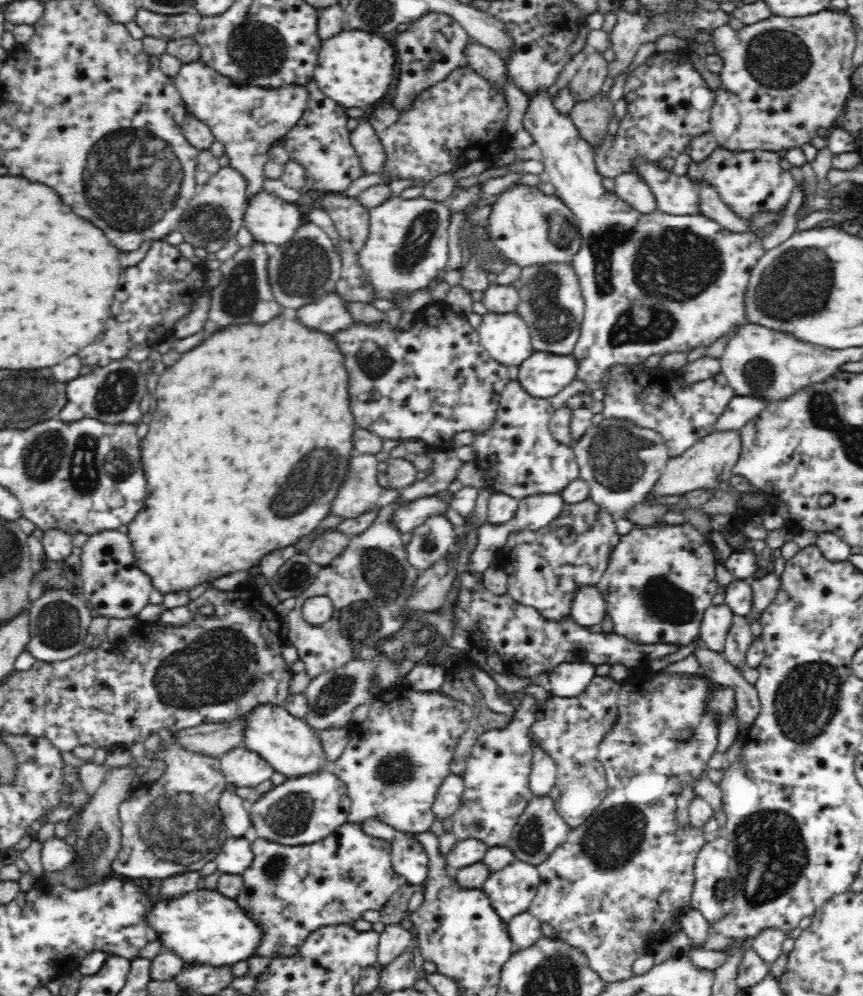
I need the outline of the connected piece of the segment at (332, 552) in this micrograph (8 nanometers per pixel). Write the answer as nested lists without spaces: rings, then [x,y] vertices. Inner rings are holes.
[[[330,530],[318,536],[308,548],[308,557],[320,567],[330,565],[335,557],[344,552],[349,544],[350,536],[342,531]]]

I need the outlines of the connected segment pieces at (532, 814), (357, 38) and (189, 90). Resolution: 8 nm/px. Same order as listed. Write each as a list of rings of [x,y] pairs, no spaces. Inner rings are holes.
[[[548,794],[538,796],[538,798],[533,796],[527,803],[524,812],[518,818],[517,826],[513,829],[512,837],[506,844],[506,847],[514,853],[517,860],[537,866],[547,857],[548,853],[553,852],[560,844],[564,844],[572,829],[563,821],[556,809]]]
[[[344,27],[342,32],[326,38],[318,51],[313,73],[320,91],[344,109],[370,106],[382,99],[394,78],[396,52],[384,37],[364,29]]]
[[[202,60],[182,65],[173,80],[187,112],[207,124],[215,141],[224,146],[229,166],[246,177],[247,207],[263,189],[265,164],[271,149],[282,144],[282,138],[307,110],[309,90],[304,85],[266,89],[234,83]]]

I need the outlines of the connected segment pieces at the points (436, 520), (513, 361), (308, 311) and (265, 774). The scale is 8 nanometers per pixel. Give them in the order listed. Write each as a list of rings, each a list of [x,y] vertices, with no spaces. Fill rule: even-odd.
[[[446,515],[429,516],[412,531],[410,543],[405,547],[408,563],[415,571],[427,570],[442,560],[455,544],[454,526]]]
[[[488,312],[477,331],[487,355],[500,364],[519,366],[535,352],[527,324],[516,312]]]
[[[326,293],[292,312],[298,314],[304,326],[331,335],[338,329],[347,328],[354,321],[344,303],[345,300],[338,293]]]
[[[244,745],[230,749],[220,757],[222,772],[232,789],[242,786],[255,788],[271,780],[274,769],[258,753]]]

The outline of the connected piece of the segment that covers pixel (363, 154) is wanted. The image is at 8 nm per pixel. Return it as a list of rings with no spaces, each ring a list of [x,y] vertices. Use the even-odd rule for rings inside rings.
[[[360,119],[358,127],[350,132],[350,139],[355,152],[360,157],[365,174],[374,174],[385,159],[385,153],[375,129],[368,121]]]

